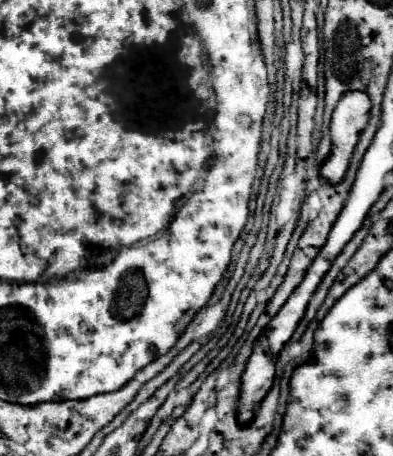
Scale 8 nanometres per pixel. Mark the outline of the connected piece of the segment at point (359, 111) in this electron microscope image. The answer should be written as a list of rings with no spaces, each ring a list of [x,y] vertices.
[[[348,92],[348,96],[340,98],[330,122],[332,150],[320,170],[324,180],[338,184],[346,176],[358,136],[368,124],[370,106],[372,104],[364,92]]]

